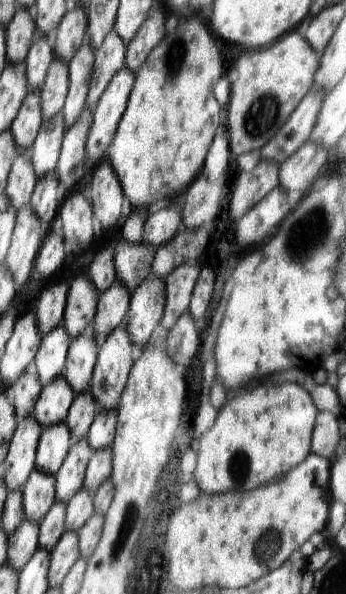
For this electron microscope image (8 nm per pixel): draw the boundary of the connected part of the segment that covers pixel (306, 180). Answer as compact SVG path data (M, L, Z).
M307 140L303 147L281 163L279 187L287 193L296 190L305 194L326 168L327 153L325 147L317 147L317 143Z

